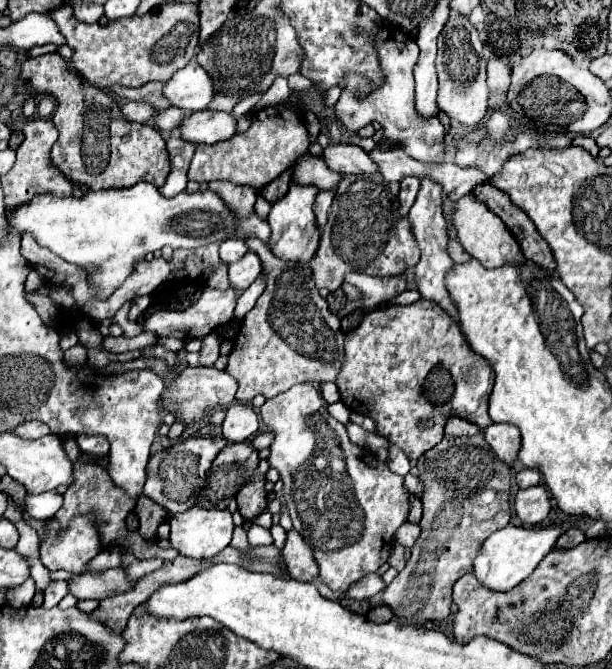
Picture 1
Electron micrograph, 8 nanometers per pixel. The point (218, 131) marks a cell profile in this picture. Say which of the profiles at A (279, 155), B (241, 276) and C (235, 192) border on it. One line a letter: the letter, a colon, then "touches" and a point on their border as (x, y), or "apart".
A: touches (216, 141)
B: apart
C: apart

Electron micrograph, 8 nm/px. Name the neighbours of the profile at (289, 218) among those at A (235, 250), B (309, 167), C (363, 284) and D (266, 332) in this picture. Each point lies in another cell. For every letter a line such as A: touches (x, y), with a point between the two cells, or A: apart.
A: apart
B: touches (306, 183)
C: apart
D: touches (283, 258)

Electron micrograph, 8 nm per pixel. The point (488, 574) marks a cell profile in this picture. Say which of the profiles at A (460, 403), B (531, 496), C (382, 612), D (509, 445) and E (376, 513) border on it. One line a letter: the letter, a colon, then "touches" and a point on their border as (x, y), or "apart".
A: apart
B: touches (531, 525)
C: apart
D: apart
E: apart

